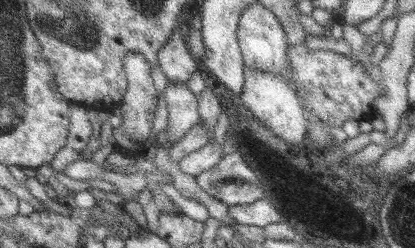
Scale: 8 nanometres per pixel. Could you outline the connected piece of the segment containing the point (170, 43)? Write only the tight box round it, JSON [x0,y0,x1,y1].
[158,23,200,85]

